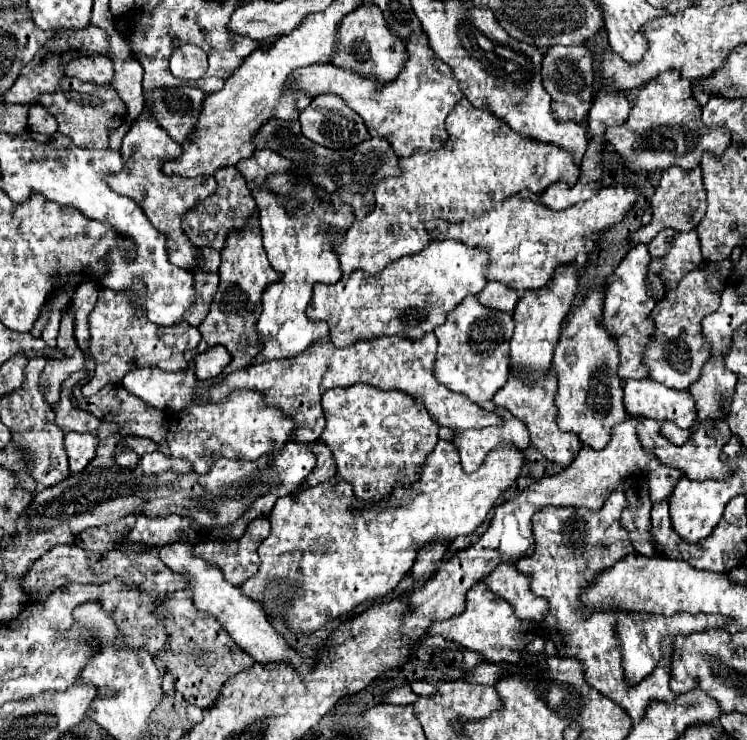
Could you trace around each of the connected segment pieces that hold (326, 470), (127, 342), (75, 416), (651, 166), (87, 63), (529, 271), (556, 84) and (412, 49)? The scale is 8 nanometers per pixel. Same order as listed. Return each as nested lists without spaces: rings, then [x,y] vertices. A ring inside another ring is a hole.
[[[315,443],[315,445],[312,446],[312,450],[315,456],[317,456],[317,466],[315,466],[315,470],[307,476],[307,486],[325,482],[327,478],[331,478],[331,476],[337,474],[335,460],[333,460],[331,452],[325,448],[324,444]]]
[[[103,288],[99,292],[97,304],[89,314],[89,348],[87,358],[95,362],[93,378],[83,384],[83,396],[91,396],[99,392],[107,384],[119,384],[129,370],[141,366],[159,366],[163,370],[181,370],[187,368],[183,352],[189,348],[197,348],[201,334],[195,326],[187,322],[179,322],[179,326],[155,326],[147,322],[135,306],[127,302],[127,294],[115,294],[115,290]]]
[[[83,368],[75,374],[71,374],[63,386],[61,386],[61,396],[59,396],[59,402],[53,406],[53,412],[55,412],[55,424],[65,430],[65,432],[91,432],[95,434],[95,430],[99,428],[101,420],[95,418],[95,414],[87,412],[87,410],[81,410],[81,408],[75,408],[71,404],[71,392],[73,392],[73,386],[77,382],[81,382],[83,378],[87,378],[89,372]]]
[[[677,70],[661,72],[657,78],[647,82],[639,90],[627,122],[609,128],[605,140],[631,172],[663,172],[671,166],[691,170],[699,166],[703,154],[721,158],[731,144],[727,130],[711,130],[701,122],[701,106],[691,94],[691,82],[681,78]]]
[[[83,58],[73,62],[67,68],[69,76],[79,78],[81,82],[91,82],[97,86],[111,84],[113,80],[113,62],[109,58]]]
[[[609,186],[601,188],[601,192],[585,202],[565,210],[551,210],[543,204],[513,194],[497,208],[467,216],[463,222],[453,224],[445,220],[429,220],[425,226],[431,240],[455,238],[467,246],[487,250],[487,280],[497,280],[517,292],[525,292],[539,290],[553,278],[559,266],[575,262],[579,254],[589,254],[595,248],[595,238],[599,238],[605,228],[623,220],[635,198],[637,192],[629,186]]]
[[[551,46],[543,56],[543,84],[553,98],[555,118],[581,122],[593,102],[593,82],[593,58],[585,46]]]
[[[425,34],[419,38],[419,42],[409,42],[407,54],[409,58],[403,64],[401,74],[379,90],[373,78],[359,76],[333,64],[305,66],[291,76],[289,86],[313,94],[313,98],[319,94],[341,96],[347,106],[365,120],[369,134],[385,138],[397,156],[409,156],[413,150],[435,150],[437,140],[447,142],[449,132],[445,128],[445,118],[453,106],[465,98],[465,94],[459,88],[459,82],[453,78],[453,70],[433,54]]]

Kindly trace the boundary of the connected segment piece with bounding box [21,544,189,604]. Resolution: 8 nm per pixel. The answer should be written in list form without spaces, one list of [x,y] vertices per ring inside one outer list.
[[[57,544],[55,548],[47,550],[41,558],[37,558],[31,568],[21,576],[21,588],[27,598],[35,604],[45,602],[59,586],[67,582],[105,582],[111,578],[123,578],[129,584],[139,584],[153,594],[167,594],[175,590],[187,590],[189,582],[183,574],[169,570],[155,552],[151,550],[109,550],[105,554],[83,550],[75,544]]]

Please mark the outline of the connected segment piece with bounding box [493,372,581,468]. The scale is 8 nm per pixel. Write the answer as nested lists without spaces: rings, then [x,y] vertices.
[[[547,372],[547,378],[543,378],[543,382],[539,382],[539,386],[523,386],[523,382],[519,382],[519,378],[511,378],[507,380],[507,386],[503,386],[503,390],[499,390],[499,394],[495,394],[493,402],[497,406],[507,408],[515,418],[519,418],[531,436],[531,444],[551,462],[559,464],[561,468],[567,468],[573,458],[579,454],[581,450],[581,440],[575,432],[563,432],[557,424],[557,406],[555,406],[555,394],[557,394],[557,378],[553,372]]]

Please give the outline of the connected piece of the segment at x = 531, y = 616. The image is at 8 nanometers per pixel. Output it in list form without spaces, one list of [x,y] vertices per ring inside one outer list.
[[[501,562],[497,570],[493,570],[489,576],[483,578],[483,584],[491,592],[505,598],[513,606],[513,612],[517,618],[543,624],[549,602],[541,596],[535,596],[529,588],[529,582],[531,578],[527,574],[521,574],[515,568],[515,564],[509,564],[509,562]]]

